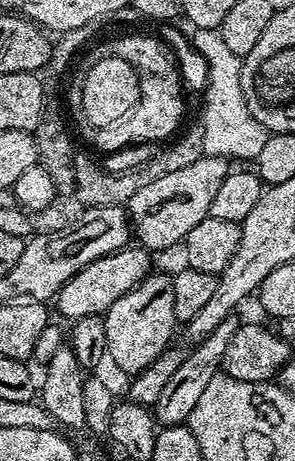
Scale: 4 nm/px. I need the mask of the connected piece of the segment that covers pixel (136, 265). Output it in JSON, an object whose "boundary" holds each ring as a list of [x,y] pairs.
{"boundary":[[[126,246],[117,252],[107,254],[103,258],[95,258],[79,274],[75,274],[57,291],[55,305],[66,316],[69,322],[88,316],[101,316],[112,304],[119,302],[127,290],[133,290],[139,282],[143,282],[151,275],[149,268],[153,264],[154,257],[149,249],[140,246]]]}

